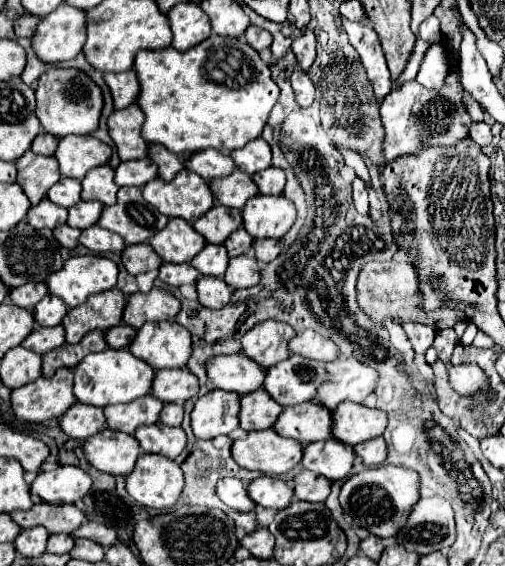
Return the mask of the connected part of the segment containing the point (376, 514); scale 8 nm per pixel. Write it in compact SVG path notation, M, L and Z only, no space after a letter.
M378 466L366 468L354 476L350 476L340 490L340 504L348 516L352 516L354 524L366 528L370 534L380 538L398 536L400 528L404 528L412 508L420 500L420 476L416 470L408 470L404 466Z

